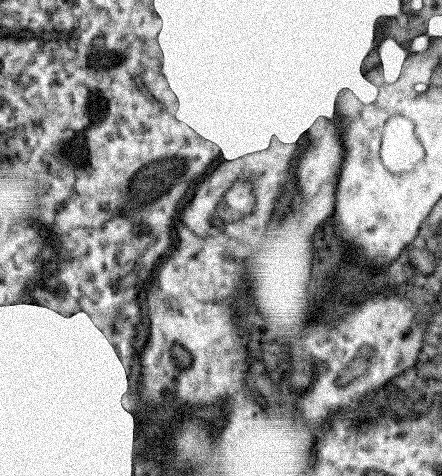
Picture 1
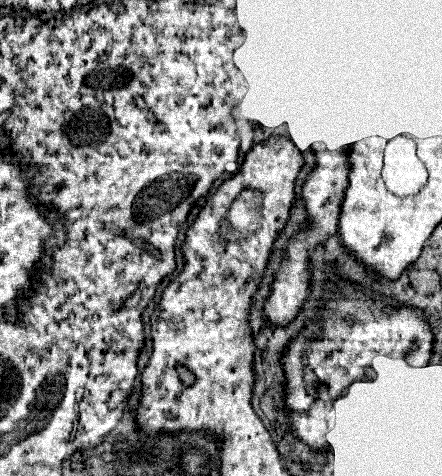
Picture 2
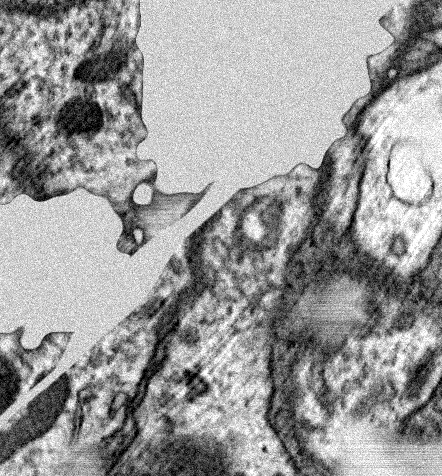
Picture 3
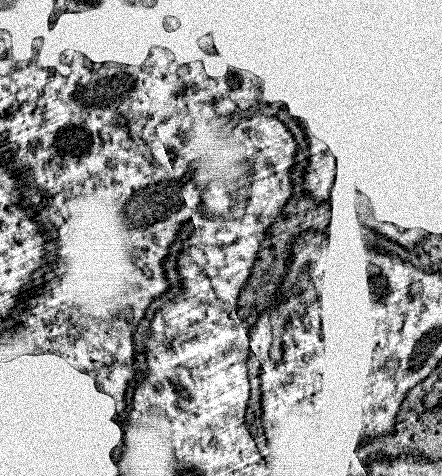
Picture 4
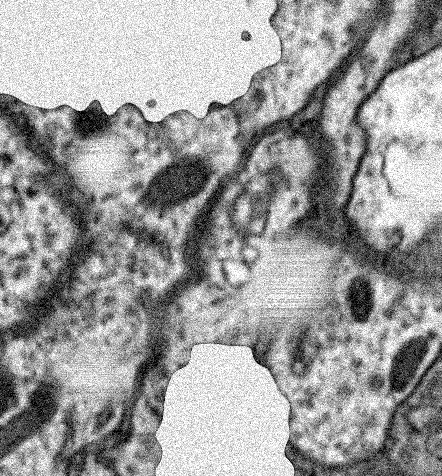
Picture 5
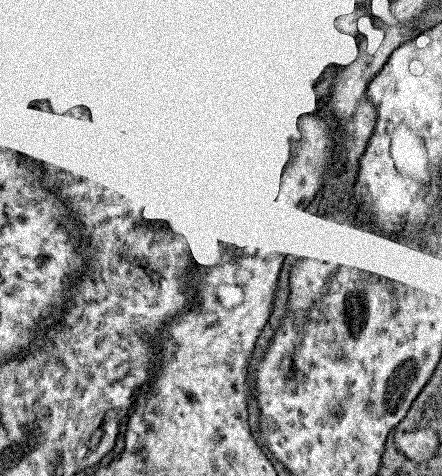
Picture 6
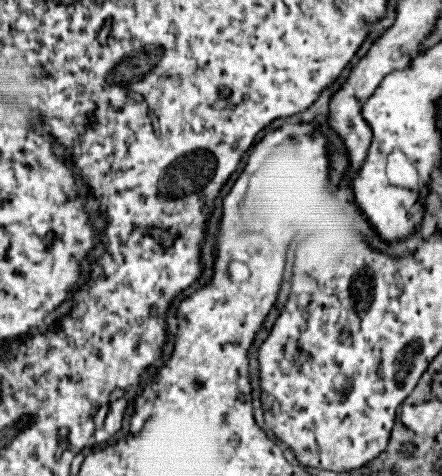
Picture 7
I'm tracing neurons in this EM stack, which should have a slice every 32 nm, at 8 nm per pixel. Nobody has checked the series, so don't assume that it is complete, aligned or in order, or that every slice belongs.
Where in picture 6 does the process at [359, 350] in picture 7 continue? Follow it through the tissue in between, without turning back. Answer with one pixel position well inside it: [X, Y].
[368, 348]

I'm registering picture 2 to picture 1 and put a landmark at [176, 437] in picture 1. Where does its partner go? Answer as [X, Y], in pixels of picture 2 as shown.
[178, 457]

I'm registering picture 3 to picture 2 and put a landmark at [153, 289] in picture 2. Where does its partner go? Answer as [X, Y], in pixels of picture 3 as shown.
[167, 302]

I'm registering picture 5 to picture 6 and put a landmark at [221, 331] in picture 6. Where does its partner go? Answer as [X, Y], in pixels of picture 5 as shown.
[228, 309]

